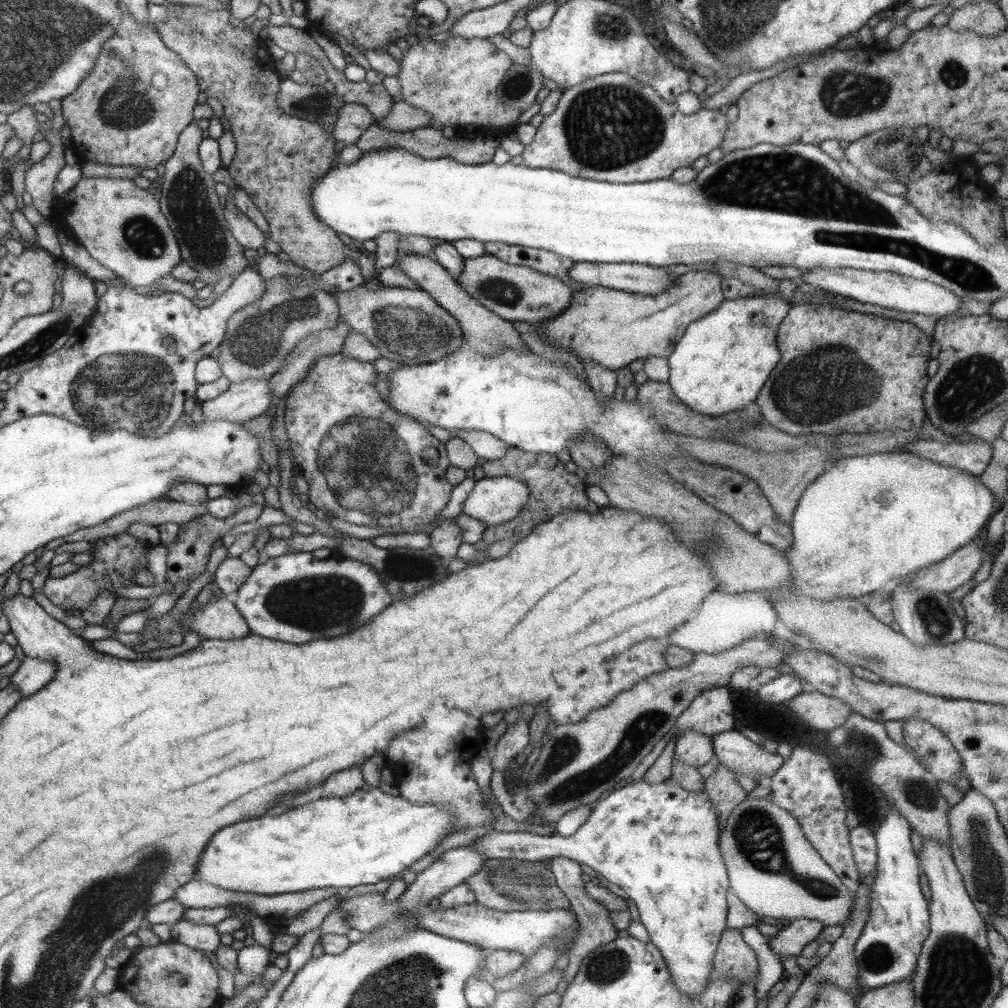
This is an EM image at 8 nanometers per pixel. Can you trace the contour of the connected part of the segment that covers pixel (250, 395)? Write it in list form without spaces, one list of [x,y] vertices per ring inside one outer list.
[[[262,378],[231,384],[220,397],[199,403],[196,412],[204,422],[220,418],[229,422],[244,422],[264,414],[272,404],[270,381]]]

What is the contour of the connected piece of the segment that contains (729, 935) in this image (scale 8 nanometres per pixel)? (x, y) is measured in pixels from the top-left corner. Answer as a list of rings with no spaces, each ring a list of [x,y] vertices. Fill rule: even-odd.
[[[724,929],[714,955],[713,968],[723,980],[755,982],[759,969],[758,956],[742,938],[740,929]]]

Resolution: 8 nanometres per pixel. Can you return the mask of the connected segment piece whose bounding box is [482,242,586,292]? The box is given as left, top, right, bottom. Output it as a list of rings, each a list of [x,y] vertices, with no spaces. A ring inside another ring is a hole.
[[[506,242],[482,243],[484,243],[486,254],[498,257],[502,262],[529,266],[538,272],[548,273],[573,287],[575,292],[582,292],[586,287],[568,275],[568,270],[575,264],[574,260],[570,260],[570,258],[542,248],[516,246],[516,244],[506,244]]]

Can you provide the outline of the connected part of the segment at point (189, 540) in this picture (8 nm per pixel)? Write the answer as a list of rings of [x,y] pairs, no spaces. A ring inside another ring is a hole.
[[[254,504],[250,507],[242,507],[237,510],[232,516],[228,516],[226,519],[220,519],[206,513],[202,516],[192,519],[192,521],[186,524],[179,525],[179,533],[176,541],[172,545],[167,546],[167,578],[173,585],[178,582],[192,582],[196,580],[202,572],[206,572],[206,564],[208,564],[208,558],[212,550],[212,544],[216,540],[220,539],[220,536],[224,536],[226,532],[230,531],[232,526],[236,524],[242,524],[244,522],[252,522],[253,519],[257,519],[265,506],[260,504]]]

